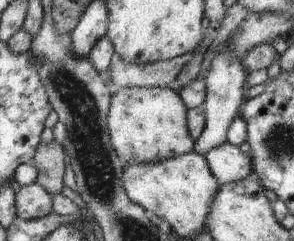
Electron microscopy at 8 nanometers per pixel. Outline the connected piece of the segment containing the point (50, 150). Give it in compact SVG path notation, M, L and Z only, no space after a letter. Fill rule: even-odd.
M54 139L50 144L38 145L31 162L38 171L36 182L51 196L69 193L63 181L67 166L64 156L63 148Z

